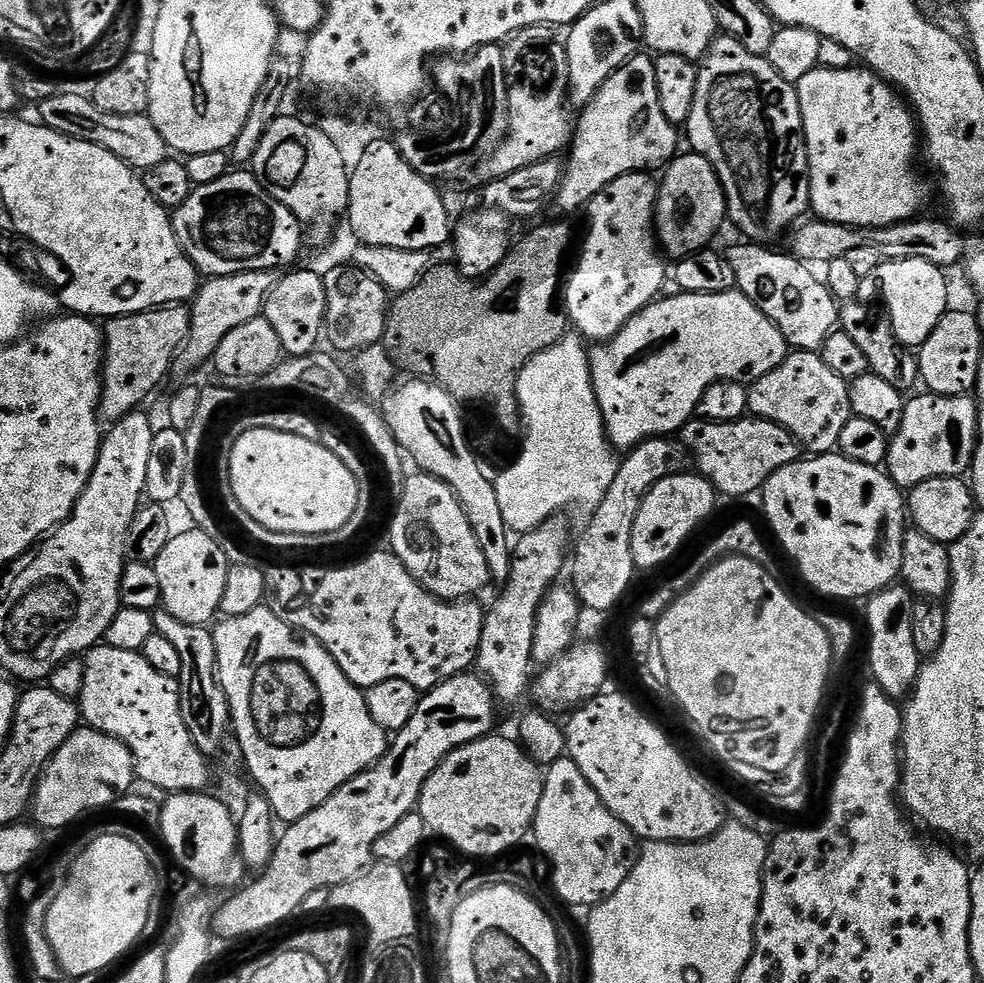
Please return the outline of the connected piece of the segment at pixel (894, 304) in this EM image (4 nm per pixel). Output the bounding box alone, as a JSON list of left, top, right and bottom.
[860,258,949,350]

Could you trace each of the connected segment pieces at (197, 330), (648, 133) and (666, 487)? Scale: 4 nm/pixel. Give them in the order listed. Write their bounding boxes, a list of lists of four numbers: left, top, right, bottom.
[[179,272,276,368],[554,54,677,214],[632,474,718,569]]

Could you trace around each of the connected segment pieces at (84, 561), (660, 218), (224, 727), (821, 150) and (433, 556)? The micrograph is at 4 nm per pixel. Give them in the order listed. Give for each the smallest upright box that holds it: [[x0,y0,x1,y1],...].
[[23,410,154,682],[654,154,728,258],[152,610,230,758],[796,66,928,228],[388,475,492,602]]

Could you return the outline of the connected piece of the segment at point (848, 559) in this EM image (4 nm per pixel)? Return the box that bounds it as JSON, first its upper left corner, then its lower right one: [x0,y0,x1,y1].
[764,454,905,601]

